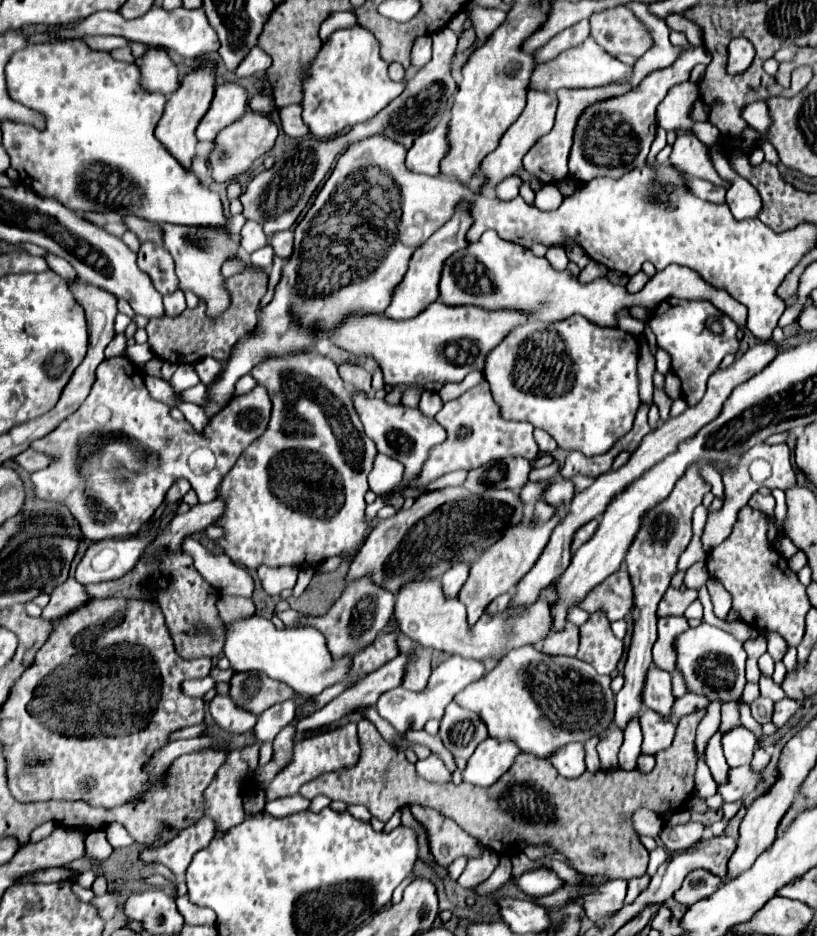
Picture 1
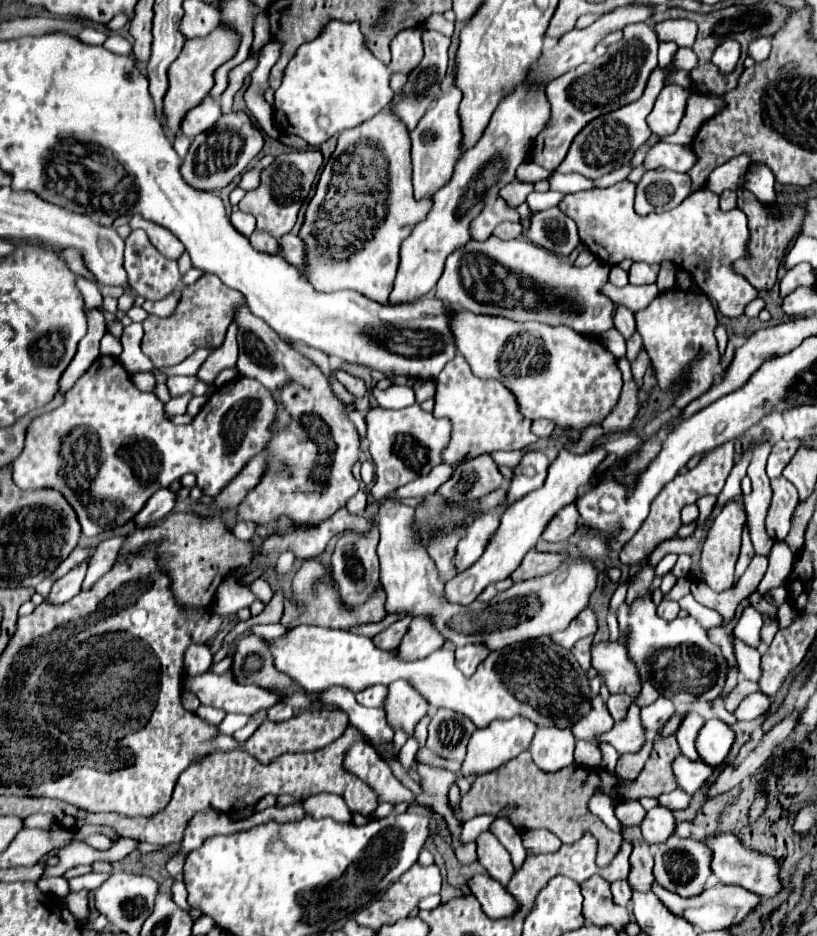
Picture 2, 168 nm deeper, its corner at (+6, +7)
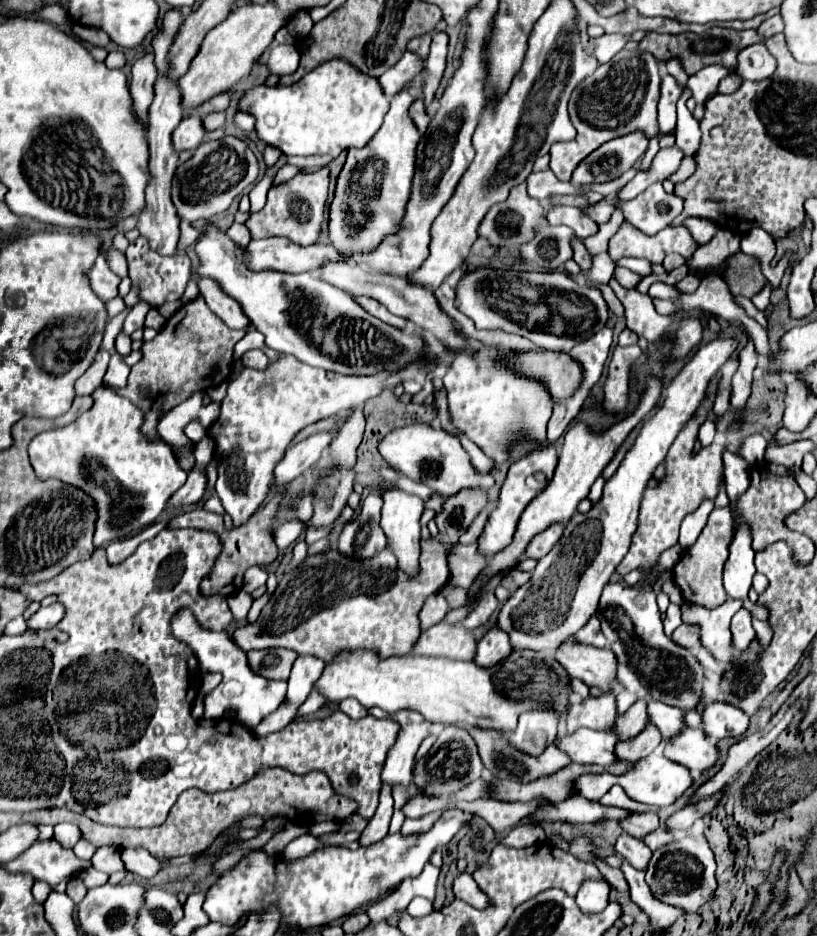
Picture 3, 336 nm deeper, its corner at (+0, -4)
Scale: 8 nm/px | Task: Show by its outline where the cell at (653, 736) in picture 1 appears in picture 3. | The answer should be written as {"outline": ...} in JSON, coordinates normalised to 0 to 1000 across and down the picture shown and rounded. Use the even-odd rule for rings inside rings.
{"outline":[[[710,778],[703,784],[695,784],[683,793],[683,799],[690,801],[700,814],[707,816],[734,816],[744,818],[754,814],[754,795],[759,788],[749,782],[729,782]]]}

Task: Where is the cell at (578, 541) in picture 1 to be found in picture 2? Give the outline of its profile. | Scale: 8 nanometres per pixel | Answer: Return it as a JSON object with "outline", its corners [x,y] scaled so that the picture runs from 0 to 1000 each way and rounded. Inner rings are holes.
{"outline":[[[695,540],[676,552],[673,561],[668,561],[668,567],[663,569],[663,576],[676,578],[676,580],[693,578],[705,569],[707,557],[710,557],[710,550],[707,550],[705,540]]]}

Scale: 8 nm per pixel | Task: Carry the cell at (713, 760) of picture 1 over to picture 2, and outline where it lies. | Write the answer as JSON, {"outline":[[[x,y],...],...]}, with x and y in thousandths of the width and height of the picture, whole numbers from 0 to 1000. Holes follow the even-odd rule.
{"outline":[[[840,760],[835,770],[832,770],[832,777],[827,779],[827,792],[830,792],[830,798],[835,800],[835,807],[840,809],[849,809],[854,811],[854,804],[849,800],[849,787],[854,785],[854,777],[859,777],[859,766],[852,762],[852,760]]]}

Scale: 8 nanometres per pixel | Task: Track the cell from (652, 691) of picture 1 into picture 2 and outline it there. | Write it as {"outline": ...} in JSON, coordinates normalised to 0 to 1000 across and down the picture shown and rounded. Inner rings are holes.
{"outline":[[[759,685],[725,687],[725,713],[739,725],[747,740],[766,740],[778,745],[783,738],[783,723],[776,708],[766,702],[766,691]]]}

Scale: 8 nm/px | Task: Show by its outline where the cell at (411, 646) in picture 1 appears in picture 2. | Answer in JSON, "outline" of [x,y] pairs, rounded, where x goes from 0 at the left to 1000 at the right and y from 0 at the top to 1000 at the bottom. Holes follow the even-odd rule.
{"outline":[[[485,728],[475,734],[475,743],[470,747],[472,770],[480,781],[492,779],[499,787],[504,787],[512,770],[524,764],[524,753],[497,732],[497,728]]]}

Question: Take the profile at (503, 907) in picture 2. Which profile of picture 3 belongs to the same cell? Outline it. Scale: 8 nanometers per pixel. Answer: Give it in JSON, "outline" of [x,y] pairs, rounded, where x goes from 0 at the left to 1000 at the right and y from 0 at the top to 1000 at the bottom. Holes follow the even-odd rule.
{"outline":[[[570,932],[556,940],[556,955],[558,955],[558,959],[573,964],[580,970],[597,970],[597,966],[600,966],[597,957],[588,951],[583,940],[578,940],[578,936]]]}

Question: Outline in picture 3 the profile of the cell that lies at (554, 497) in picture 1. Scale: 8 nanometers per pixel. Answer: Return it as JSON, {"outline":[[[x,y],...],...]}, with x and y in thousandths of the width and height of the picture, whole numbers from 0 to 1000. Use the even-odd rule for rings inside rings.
{"outline":[[[673,474],[673,476],[656,479],[654,483],[649,483],[646,487],[641,487],[639,491],[634,491],[634,494],[629,494],[624,498],[622,509],[617,513],[617,519],[612,524],[610,543],[600,549],[600,553],[595,558],[595,564],[592,564],[590,573],[585,575],[585,592],[600,596],[607,590],[617,588],[627,579],[627,573],[629,573],[629,566],[632,566],[632,560],[634,560],[636,549],[656,532],[656,528],[661,528],[668,521],[668,517],[676,513],[678,502],[681,502],[681,496],[683,496],[681,479]],[[656,504],[663,504],[663,506],[656,506]]]}

